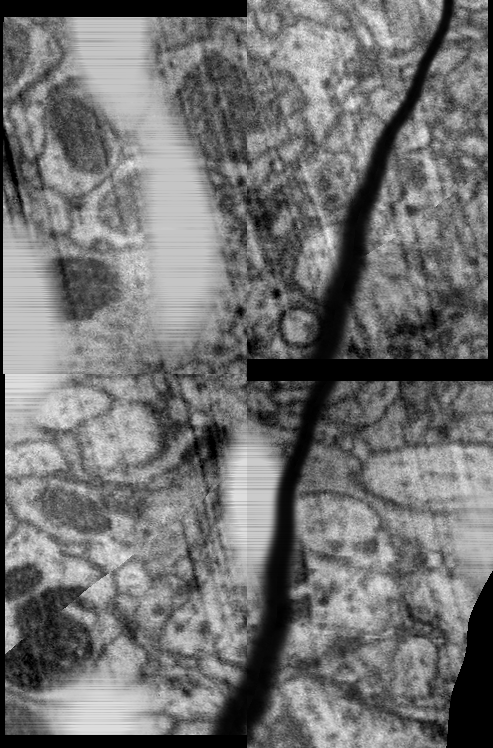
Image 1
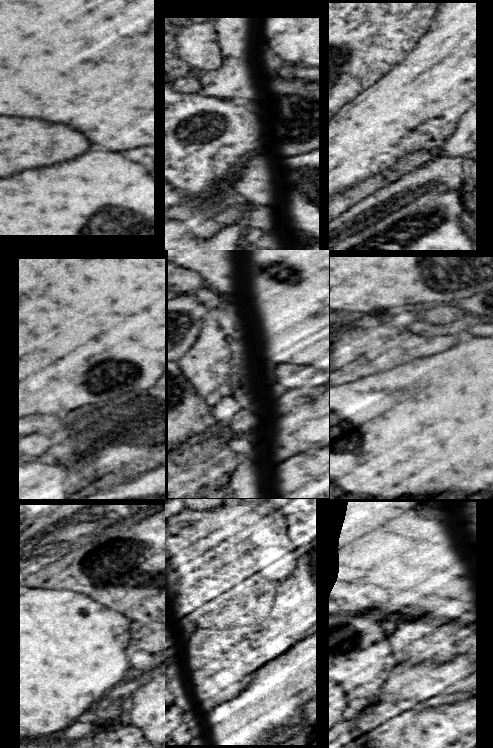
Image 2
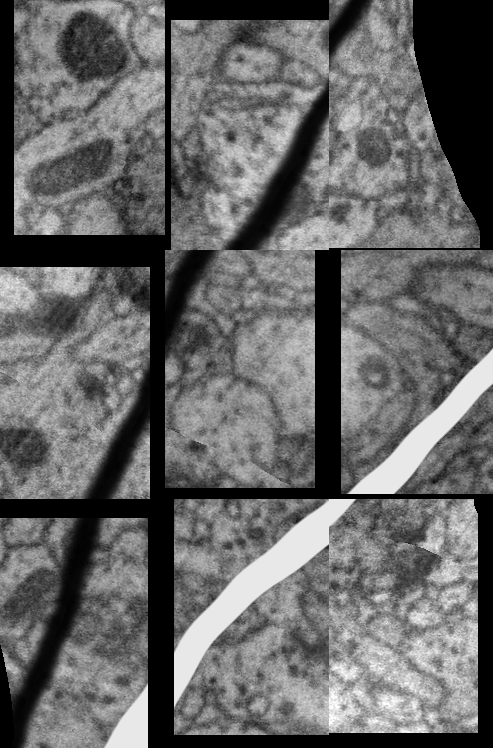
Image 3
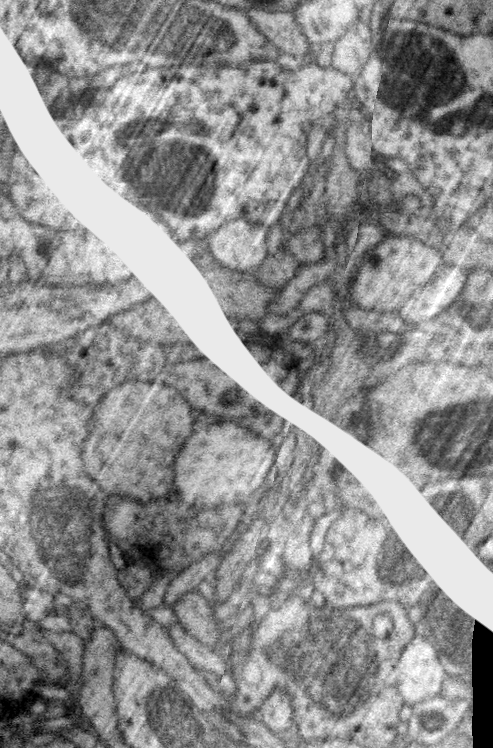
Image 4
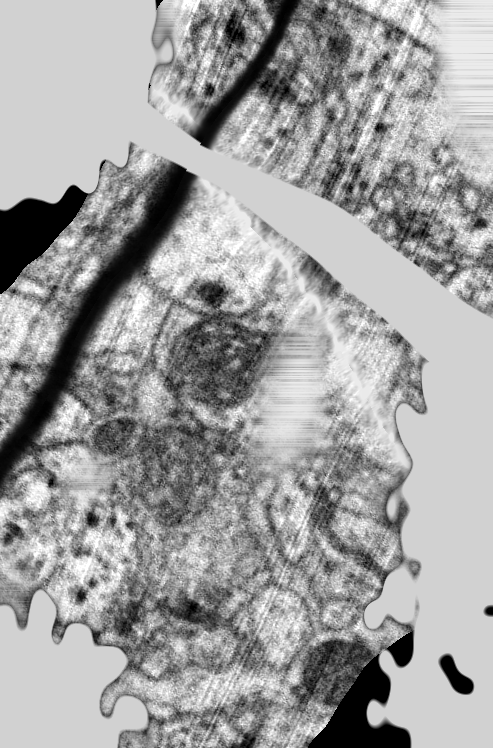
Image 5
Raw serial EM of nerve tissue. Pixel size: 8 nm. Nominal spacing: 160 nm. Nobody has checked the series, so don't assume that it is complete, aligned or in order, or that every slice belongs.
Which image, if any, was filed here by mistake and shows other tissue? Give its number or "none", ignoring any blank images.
2

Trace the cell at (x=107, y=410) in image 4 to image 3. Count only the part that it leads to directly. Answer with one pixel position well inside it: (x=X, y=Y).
(x=307, y=362)

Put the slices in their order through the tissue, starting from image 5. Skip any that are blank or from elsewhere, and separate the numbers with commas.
5, 3, 1, 4

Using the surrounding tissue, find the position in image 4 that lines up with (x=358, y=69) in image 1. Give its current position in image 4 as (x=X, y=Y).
(x=195, y=661)

